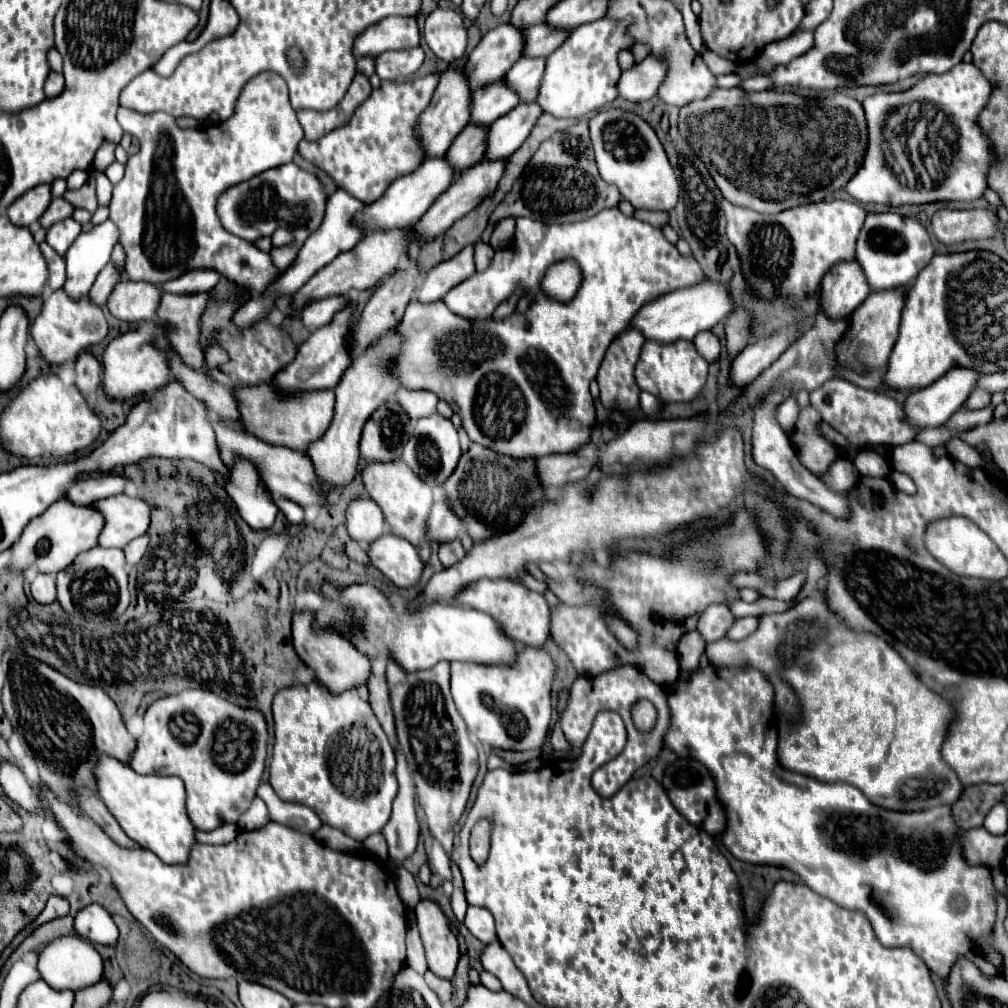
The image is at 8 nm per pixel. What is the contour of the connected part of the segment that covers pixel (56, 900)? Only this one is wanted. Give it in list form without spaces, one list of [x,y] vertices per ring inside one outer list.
[[[52,896],[52,898],[48,900],[46,908],[42,910],[42,914],[34,920],[34,928],[36,928],[36,926],[40,926],[40,924],[50,922],[50,920],[54,920],[54,918],[62,918],[62,916],[66,916],[66,914],[68,914],[68,910],[70,910],[70,904],[68,904],[68,900],[66,900],[66,898]]]

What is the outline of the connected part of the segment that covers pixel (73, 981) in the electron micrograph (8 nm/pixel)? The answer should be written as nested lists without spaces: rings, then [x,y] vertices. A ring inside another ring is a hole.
[[[74,934],[74,936],[58,936],[50,944],[46,944],[46,948],[38,958],[38,972],[42,974],[42,980],[48,986],[54,986],[56,990],[64,990],[64,988],[80,990],[96,984],[102,978],[104,964],[100,954],[94,950],[94,946],[84,938],[80,938],[78,934]]]

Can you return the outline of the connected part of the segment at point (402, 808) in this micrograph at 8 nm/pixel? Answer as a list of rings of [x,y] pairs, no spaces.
[[[398,746],[396,752],[396,776],[398,776],[398,796],[392,806],[392,816],[388,824],[382,828],[382,834],[388,842],[388,854],[392,860],[404,860],[416,850],[418,844],[418,820],[414,810],[414,784],[406,766],[406,760],[402,758],[402,748]]]

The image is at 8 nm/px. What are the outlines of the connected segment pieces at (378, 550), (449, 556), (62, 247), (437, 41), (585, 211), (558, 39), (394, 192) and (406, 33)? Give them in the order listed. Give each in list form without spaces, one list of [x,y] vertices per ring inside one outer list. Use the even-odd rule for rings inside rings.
[[[384,534],[366,548],[372,566],[376,566],[398,588],[414,586],[424,570],[424,562],[418,558],[418,550],[404,538]]]
[[[460,540],[444,542],[444,544],[440,544],[440,550],[438,550],[438,558],[444,568],[458,562],[458,558],[462,558],[462,554],[464,554],[464,548],[462,548]]]
[[[66,218],[66,220],[60,220],[56,224],[52,224],[46,232],[46,242],[60,254],[64,256],[66,250],[70,248],[70,244],[76,240],[76,236],[82,232],[80,224],[74,222],[72,218]]]
[[[436,8],[426,18],[424,40],[432,48],[432,52],[448,64],[462,58],[466,50],[466,42],[468,42],[468,34],[462,24],[462,16],[454,10]]]
[[[578,122],[564,132],[554,134],[554,138],[542,142],[534,158],[528,162],[524,174],[514,184],[512,192],[496,206],[490,214],[490,222],[482,234],[482,240],[488,242],[494,226],[502,218],[520,218],[528,216],[546,224],[566,224],[580,222],[596,216],[604,208],[616,208],[620,194],[616,186],[606,184],[596,168],[594,150],[588,136],[588,122]]]
[[[538,24],[528,26],[524,30],[524,36],[526,36],[524,56],[550,56],[570,36],[570,30],[554,28],[550,24]]]
[[[446,156],[428,158],[414,174],[408,174],[406,178],[398,178],[398,182],[392,182],[386,194],[374,202],[374,206],[366,206],[366,210],[358,212],[358,222],[370,222],[370,230],[382,230],[382,226],[412,226],[416,220],[420,220],[426,210],[434,204],[434,200],[448,190],[448,186],[454,180],[454,168],[446,160]]]
[[[390,16],[360,34],[354,56],[378,56],[386,50],[414,48],[420,42],[420,30],[412,16]]]

